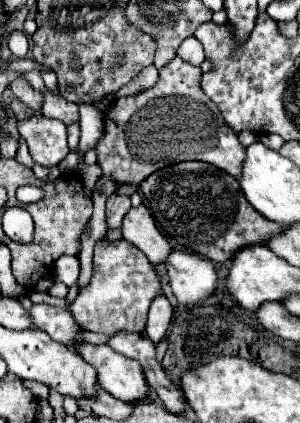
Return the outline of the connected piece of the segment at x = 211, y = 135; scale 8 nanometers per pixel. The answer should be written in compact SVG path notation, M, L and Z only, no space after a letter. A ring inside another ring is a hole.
M175 56L161 72L159 82L139 94L115 100L105 114L105 136L95 146L103 178L93 192L93 216L81 236L81 254L93 256L93 248L105 238L105 200L115 192L117 184L139 184L145 176L183 160L201 160L213 164L239 178L245 162L245 146L237 134L225 124L219 108L201 90L201 68ZM133 118L133 128L127 128Z

